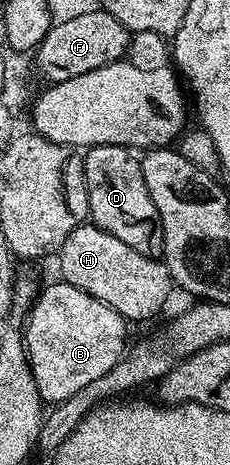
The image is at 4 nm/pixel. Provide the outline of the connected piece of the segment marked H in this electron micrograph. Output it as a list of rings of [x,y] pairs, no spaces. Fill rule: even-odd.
[[[92,223],[77,224],[71,235],[67,235],[55,260],[61,264],[60,280],[66,281],[71,287],[79,287],[79,291],[87,291],[87,295],[99,299],[99,303],[107,303],[107,307],[111,307],[129,323],[145,321],[148,317],[155,316],[168,303],[169,292],[174,292],[175,289],[173,276],[170,275],[164,260],[139,255],[135,247],[127,247],[123,239],[115,239],[115,235],[103,231]]]

